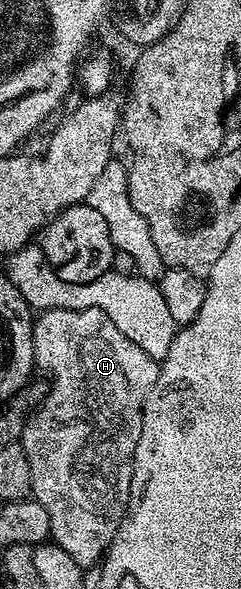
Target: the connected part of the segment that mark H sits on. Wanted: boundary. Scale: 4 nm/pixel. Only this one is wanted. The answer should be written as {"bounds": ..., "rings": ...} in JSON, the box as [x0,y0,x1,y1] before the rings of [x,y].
{"bounds":[21,309,159,570],"rings":[[[44,309],[33,321],[33,347],[35,348],[35,364],[41,370],[55,369],[55,374],[49,377],[49,388],[45,399],[38,409],[30,414],[27,426],[21,438],[25,455],[29,459],[29,475],[31,476],[31,497],[39,501],[49,511],[51,527],[50,540],[67,552],[83,570],[91,566],[98,566],[102,562],[111,540],[117,535],[119,525],[127,516],[127,502],[131,500],[131,464],[137,451],[137,439],[141,439],[141,419],[143,418],[143,404],[149,391],[157,383],[159,365],[133,339],[125,339],[117,327],[113,327],[113,319],[105,315],[100,309]]]}

